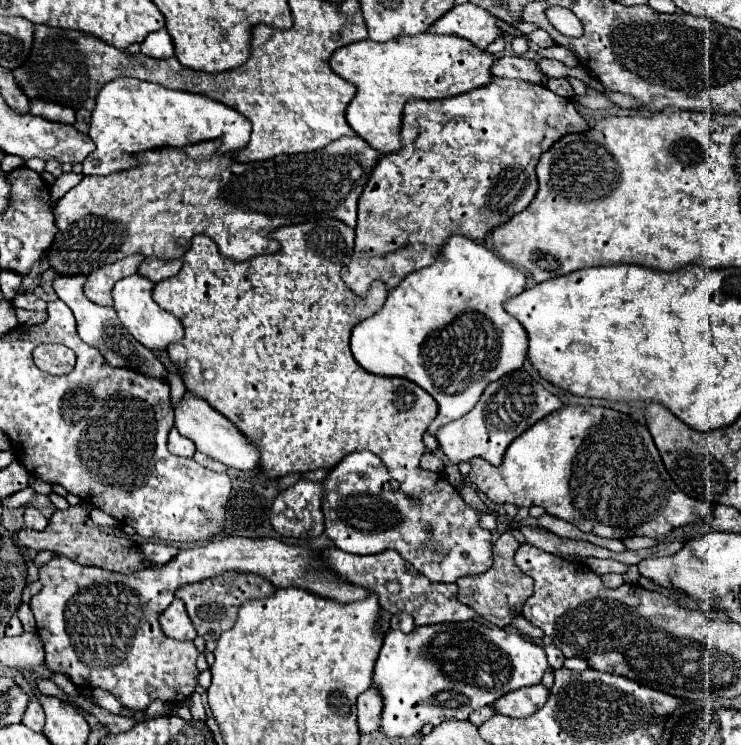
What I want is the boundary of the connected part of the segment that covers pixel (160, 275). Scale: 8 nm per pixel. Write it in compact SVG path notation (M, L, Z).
M145 258L139 266L139 274L145 276L147 280L151 280L153 284L165 280L165 278L171 278L175 276L177 272L181 270L181 260L157 260L157 258Z

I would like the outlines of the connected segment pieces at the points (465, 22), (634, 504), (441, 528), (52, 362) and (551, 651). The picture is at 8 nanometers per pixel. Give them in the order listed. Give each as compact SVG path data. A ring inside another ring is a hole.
M471 2L463 6L453 6L447 14L443 14L431 28L431 34L453 34L459 38L469 40L473 46L485 50L489 42L493 42L501 30L495 24L495 18Z
M565 406L563 410L551 412L545 420L527 428L507 448L501 466L493 466L483 458L473 458L471 466L469 480L491 502L509 502L527 508L537 504L543 506L547 514L563 518L581 532L593 532L601 538L623 540L629 536L649 536L661 540L671 530L699 522L713 512L713 506L689 498L669 478L645 424L601 406Z
M353 452L345 456L323 480L325 500L325 534L333 544L345 552L355 554L377 554L383 550L397 550L417 572L431 582L455 582L461 576L481 574L491 566L491 532L483 530L477 522L479 512L463 502L459 492L439 472L415 470L411 472L397 490L389 488L387 468L373 452Z
M41 344L35 350L35 364L49 374L69 374L75 366L75 354L61 344Z
M549 644L549 646L545 646L543 648L545 650L545 654L547 654L547 660L549 660L549 664L551 664L551 668L553 670L557 670L557 668L561 668L563 666L563 654L561 654L561 650L559 648L555 648L555 644Z

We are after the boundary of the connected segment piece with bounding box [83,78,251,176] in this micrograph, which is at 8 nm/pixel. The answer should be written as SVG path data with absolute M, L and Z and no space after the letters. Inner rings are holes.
M119 78L107 82L99 92L95 100L95 108L91 114L89 122L89 138L95 142L95 152L91 152L83 160L83 176L105 176L111 172L127 170L135 166L135 160L131 158L133 154L145 152L145 150L155 150L161 146L173 146L173 148L183 148L187 144L195 142L205 142L205 140L221 140L221 146L217 152L233 152L243 148L249 142L251 134L251 124L245 120L237 110L223 106L203 94L191 94L191 92L181 92L181 90L169 90L159 84L151 82L141 82L137 78Z

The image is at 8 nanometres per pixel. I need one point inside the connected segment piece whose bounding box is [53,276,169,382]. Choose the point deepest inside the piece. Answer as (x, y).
(99, 326)

